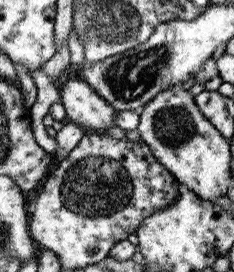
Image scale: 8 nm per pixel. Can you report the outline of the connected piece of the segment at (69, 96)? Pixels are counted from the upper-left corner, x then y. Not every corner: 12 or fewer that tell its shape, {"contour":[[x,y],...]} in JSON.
{"contour":[[80,76],[59,83],[67,119],[105,132],[118,111]]}

